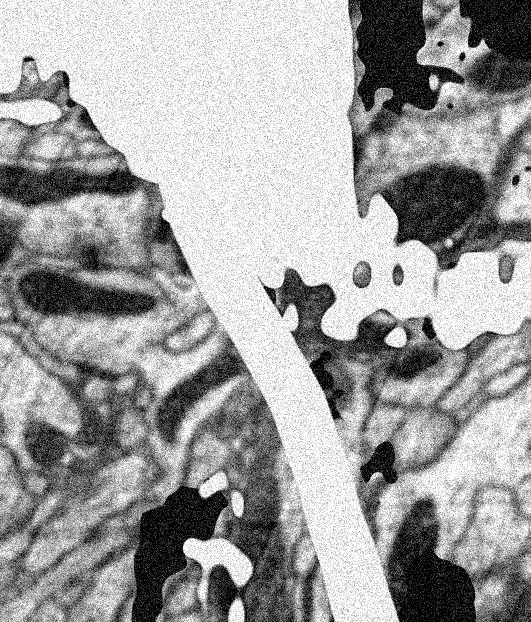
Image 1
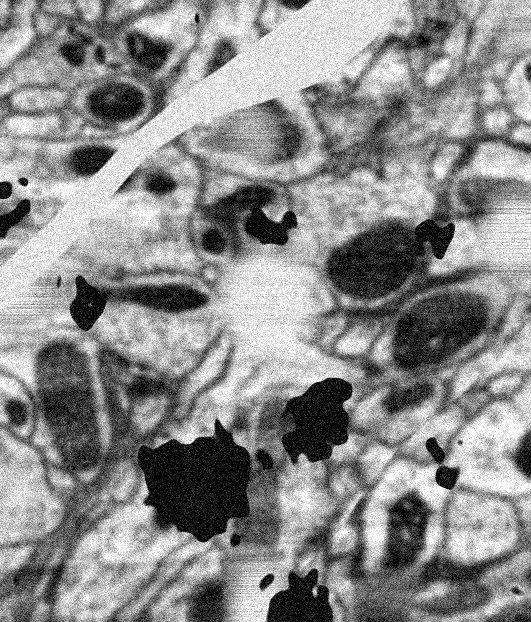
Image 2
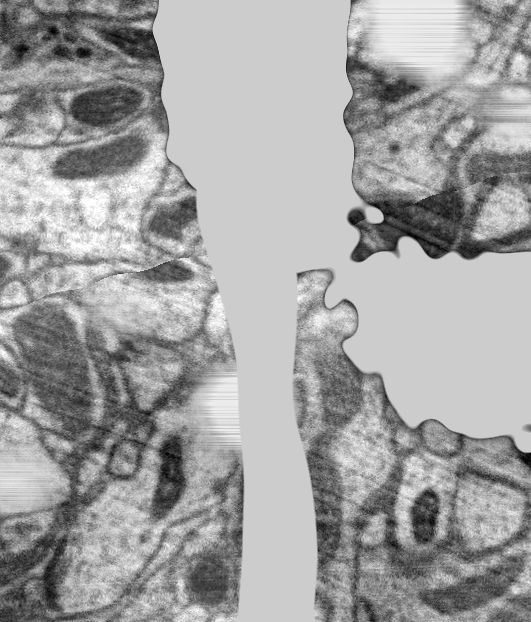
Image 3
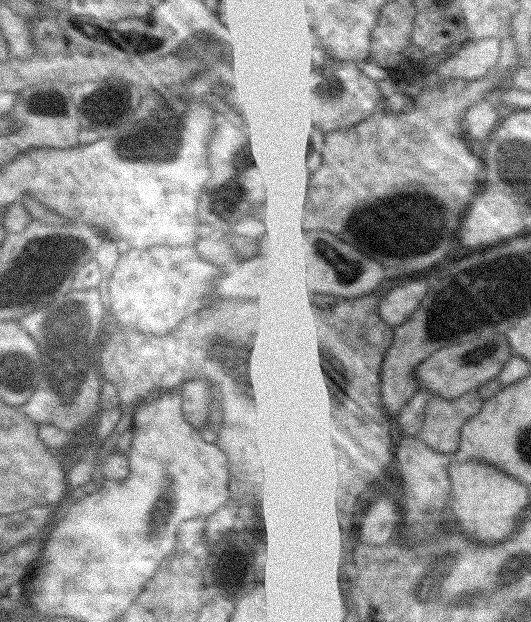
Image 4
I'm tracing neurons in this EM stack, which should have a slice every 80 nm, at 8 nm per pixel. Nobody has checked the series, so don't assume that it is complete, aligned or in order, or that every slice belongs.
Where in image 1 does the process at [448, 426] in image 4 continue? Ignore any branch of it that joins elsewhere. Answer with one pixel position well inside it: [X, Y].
[425, 433]

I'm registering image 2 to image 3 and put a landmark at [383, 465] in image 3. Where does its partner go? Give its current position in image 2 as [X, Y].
[322, 496]

